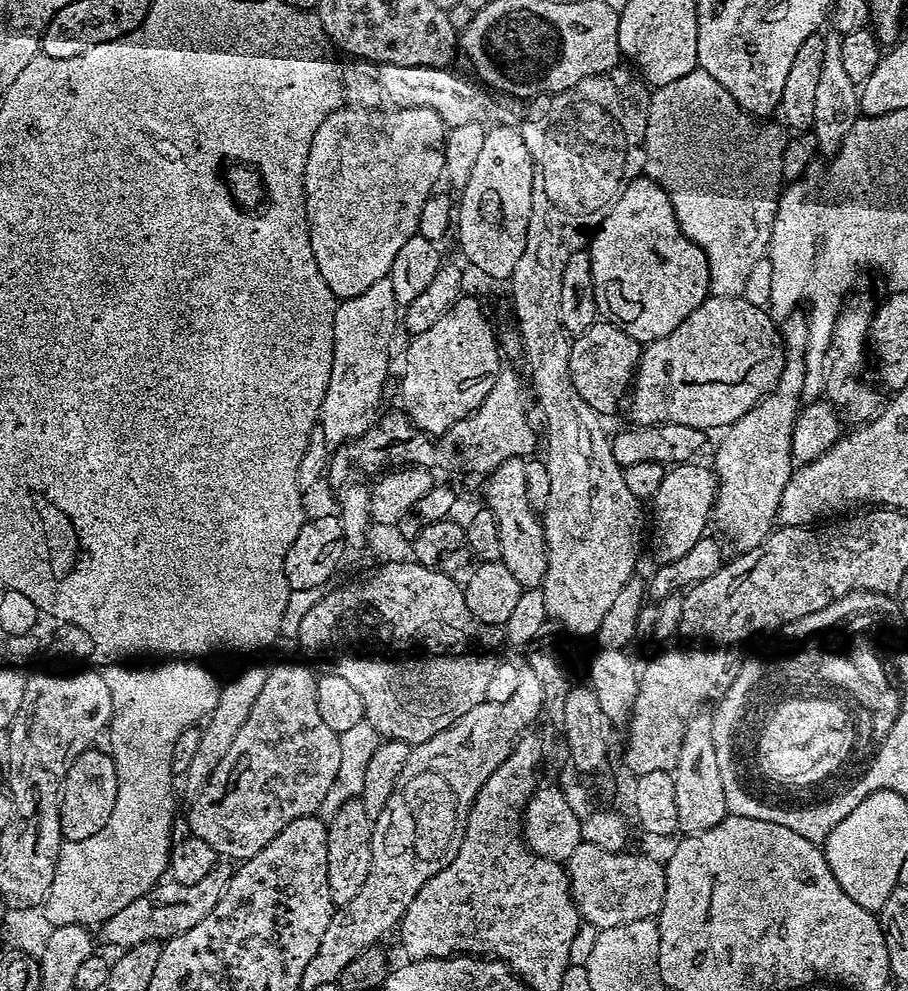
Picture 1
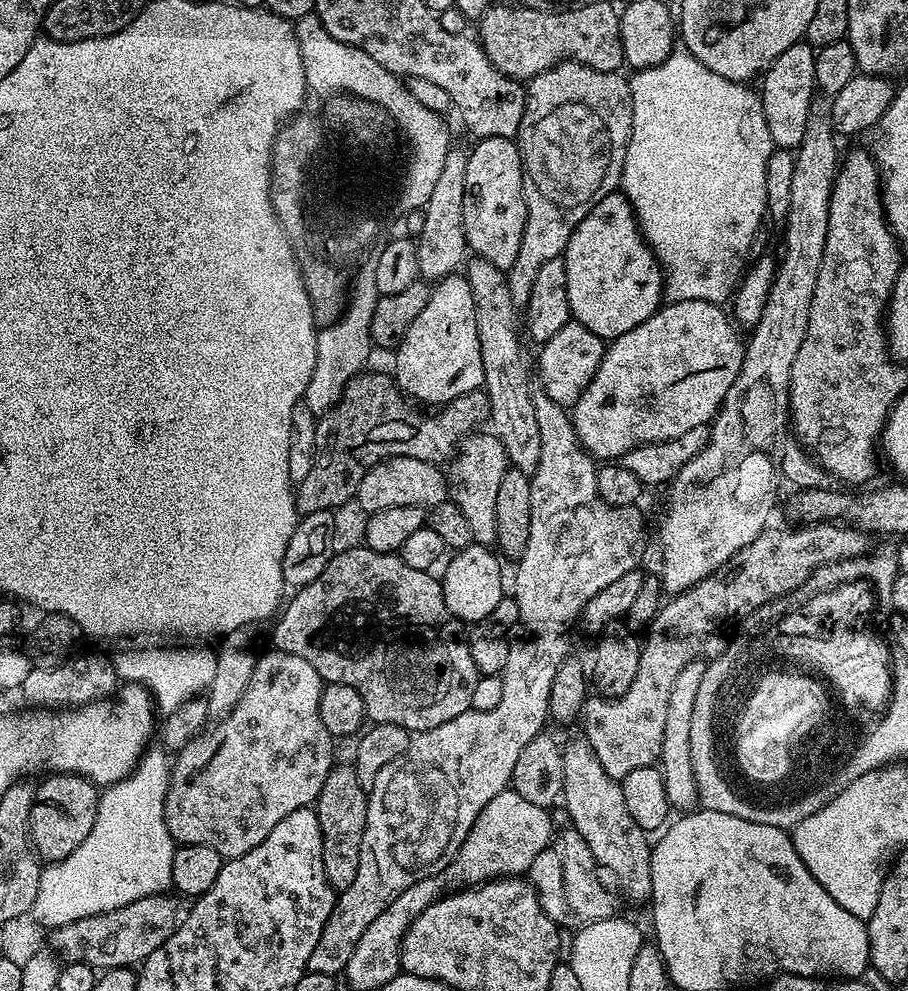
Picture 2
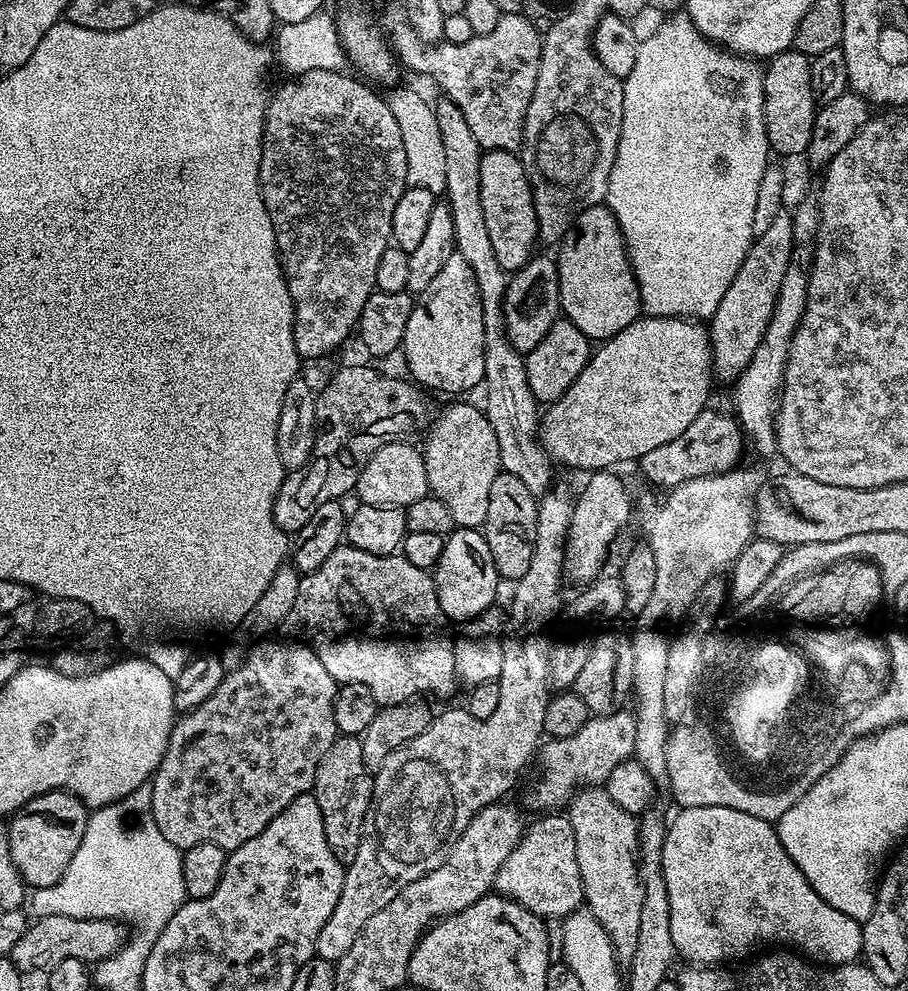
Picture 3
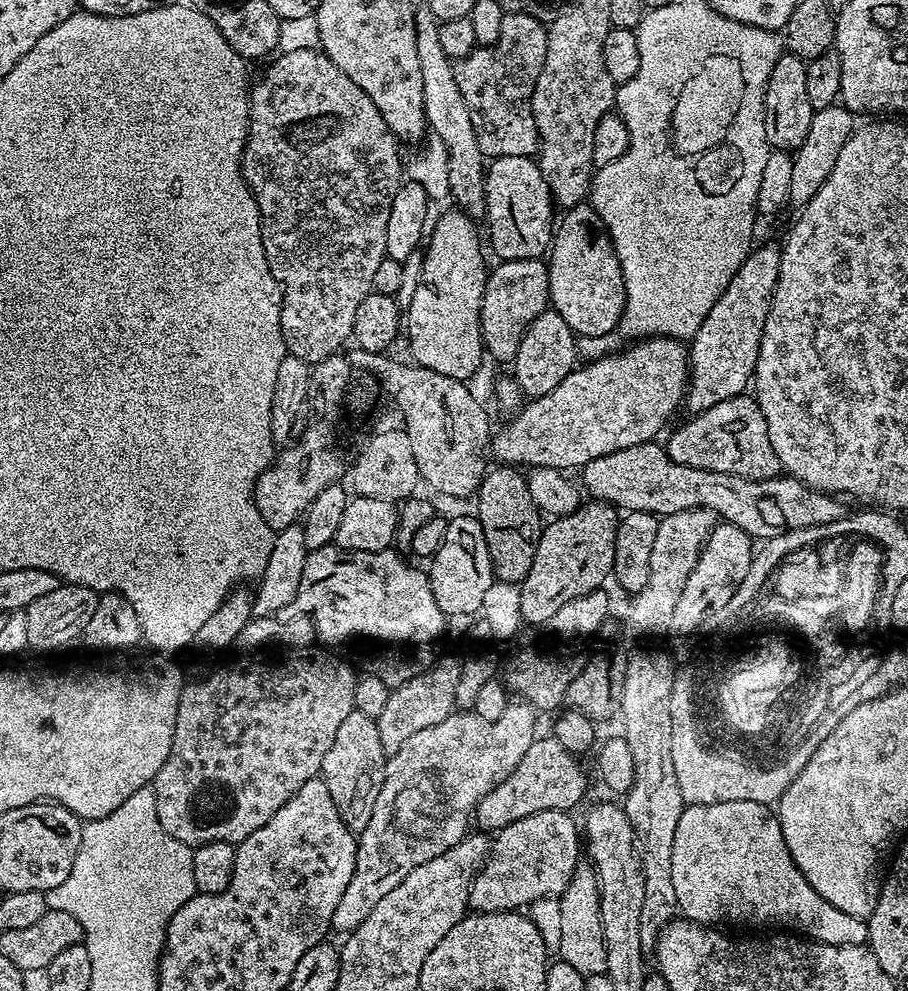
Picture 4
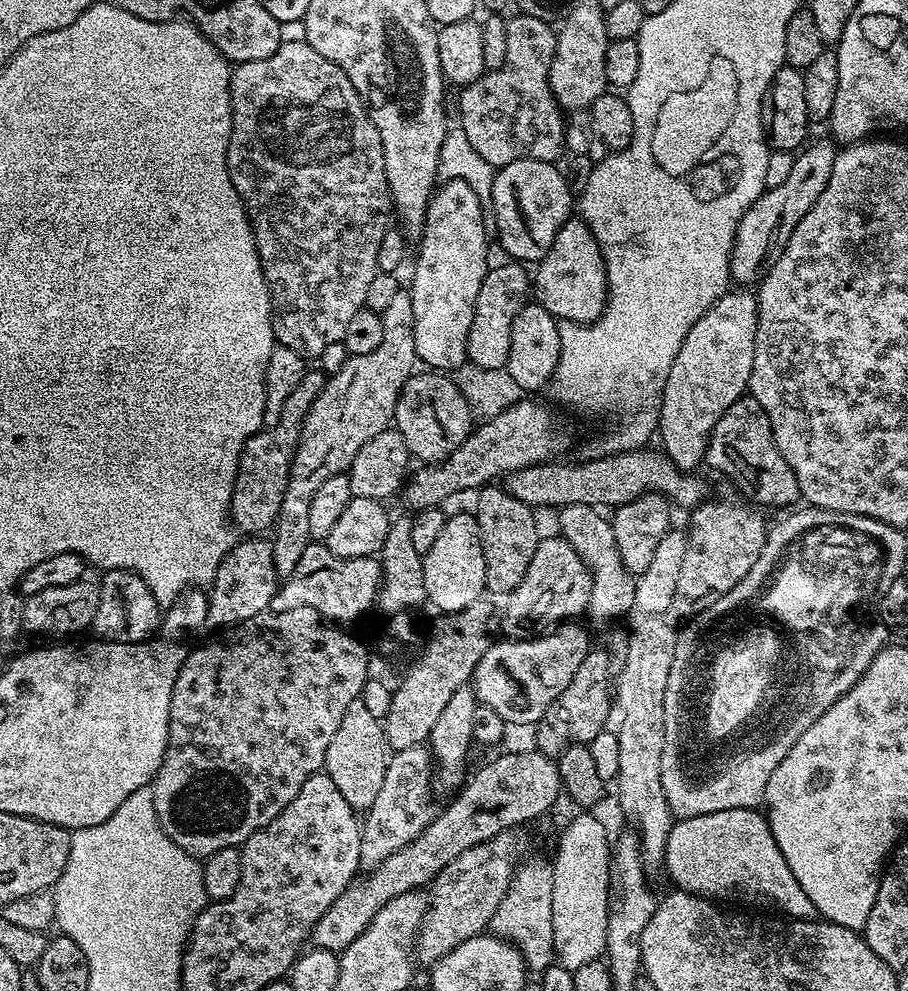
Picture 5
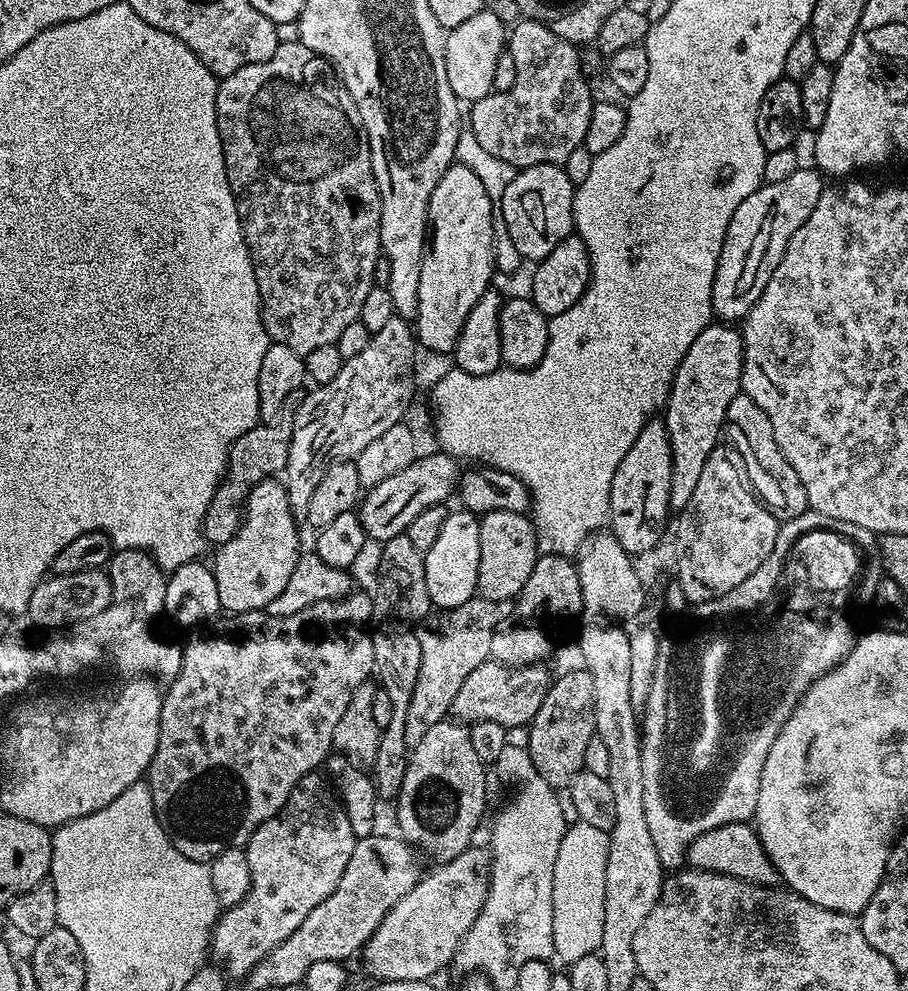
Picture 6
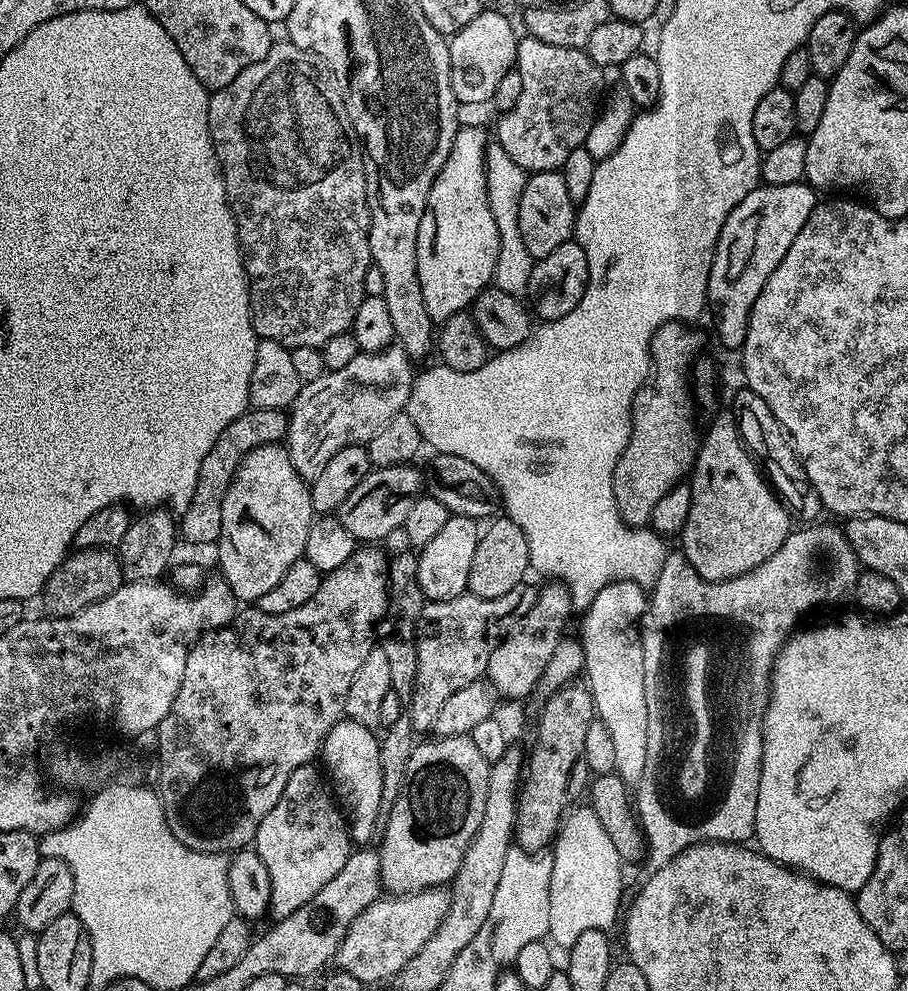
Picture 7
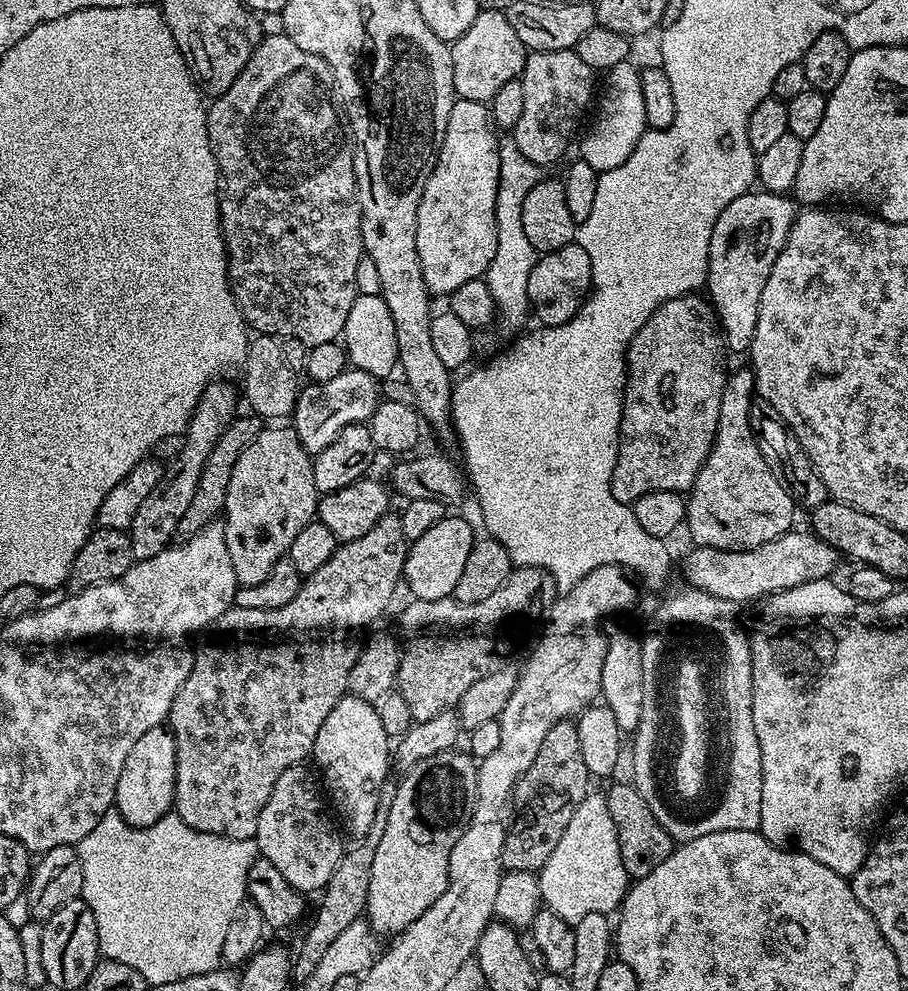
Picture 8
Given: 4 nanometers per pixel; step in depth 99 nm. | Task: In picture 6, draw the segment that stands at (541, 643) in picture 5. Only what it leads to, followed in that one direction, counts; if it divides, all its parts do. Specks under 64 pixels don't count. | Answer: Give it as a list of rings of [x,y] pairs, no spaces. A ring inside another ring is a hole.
[[[497,658],[485,660],[478,670],[470,670],[466,682],[462,682],[458,694],[452,703],[451,715],[460,722],[489,720],[501,723],[507,730],[513,730],[521,724],[527,725],[538,714],[542,698],[546,698],[550,675],[540,662],[524,662],[521,668],[512,664],[503,664]]]

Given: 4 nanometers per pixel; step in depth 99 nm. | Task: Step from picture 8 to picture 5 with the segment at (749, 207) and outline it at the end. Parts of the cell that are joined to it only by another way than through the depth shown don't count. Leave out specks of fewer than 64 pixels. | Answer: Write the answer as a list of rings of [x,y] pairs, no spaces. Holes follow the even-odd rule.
[[[831,139],[814,140],[795,157],[786,182],[764,191],[742,216],[732,247],[732,280],[740,283],[737,285],[759,285],[774,262],[782,258],[786,242],[790,242],[790,234],[794,234],[794,226],[806,218],[806,210],[810,210],[810,206],[818,202],[818,194],[826,190],[826,182],[830,182],[830,173],[834,171],[838,148]]]

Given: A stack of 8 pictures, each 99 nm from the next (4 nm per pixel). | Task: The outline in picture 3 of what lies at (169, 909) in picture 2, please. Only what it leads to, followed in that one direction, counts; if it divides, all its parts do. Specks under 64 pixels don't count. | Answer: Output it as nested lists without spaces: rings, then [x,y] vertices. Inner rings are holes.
[[[50,914],[33,919],[28,929],[18,938],[10,957],[21,973],[43,973],[49,968],[58,966],[65,958],[78,958],[90,966],[95,965],[107,956],[115,956],[129,939],[130,932],[121,921],[99,920],[98,918],[74,918],[66,914]]]

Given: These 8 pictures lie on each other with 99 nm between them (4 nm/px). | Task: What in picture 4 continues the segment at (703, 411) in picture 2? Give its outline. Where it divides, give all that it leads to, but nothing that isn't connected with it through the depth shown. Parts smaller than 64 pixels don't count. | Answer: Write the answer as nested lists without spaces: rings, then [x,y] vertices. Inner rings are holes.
[[[668,336],[640,338],[629,344],[632,345],[621,352],[613,351],[607,356],[593,359],[585,368],[573,368],[550,394],[529,399],[501,432],[497,431],[491,437],[491,455],[496,455],[500,459],[497,461],[504,466],[580,470],[585,464],[594,462],[594,458],[614,454],[614,450],[626,450],[626,446],[655,441],[656,435],[667,426],[668,419],[685,403],[688,348],[681,341],[671,340]]]

